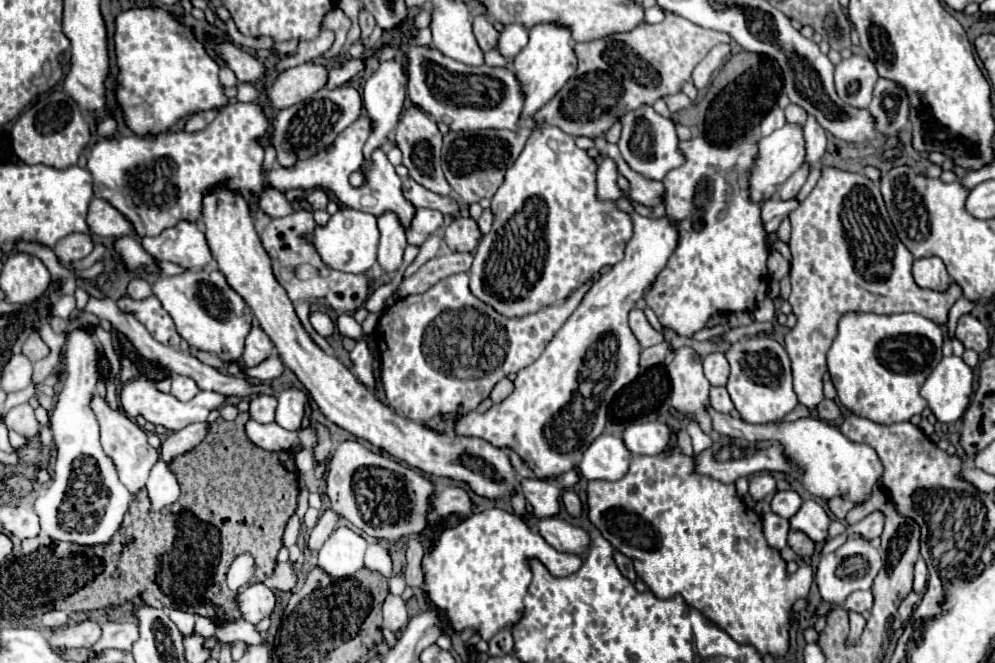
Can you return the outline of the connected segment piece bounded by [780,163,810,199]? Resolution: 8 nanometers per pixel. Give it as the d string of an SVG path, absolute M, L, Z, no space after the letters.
M804 163L780 189L780 199L790 199L790 197L796 197L798 191L802 189L804 181L808 179L808 173L810 173L810 165Z

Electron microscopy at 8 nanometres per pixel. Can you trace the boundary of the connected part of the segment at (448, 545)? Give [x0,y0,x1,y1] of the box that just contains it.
[420,507,582,641]

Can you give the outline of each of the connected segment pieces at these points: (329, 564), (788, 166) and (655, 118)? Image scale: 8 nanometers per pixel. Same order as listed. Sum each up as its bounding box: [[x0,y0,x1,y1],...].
[[318,525,368,577],[750,123,806,201],[618,105,684,181]]

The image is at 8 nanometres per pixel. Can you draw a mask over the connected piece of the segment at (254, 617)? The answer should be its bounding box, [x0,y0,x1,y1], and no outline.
[238,583,274,625]

